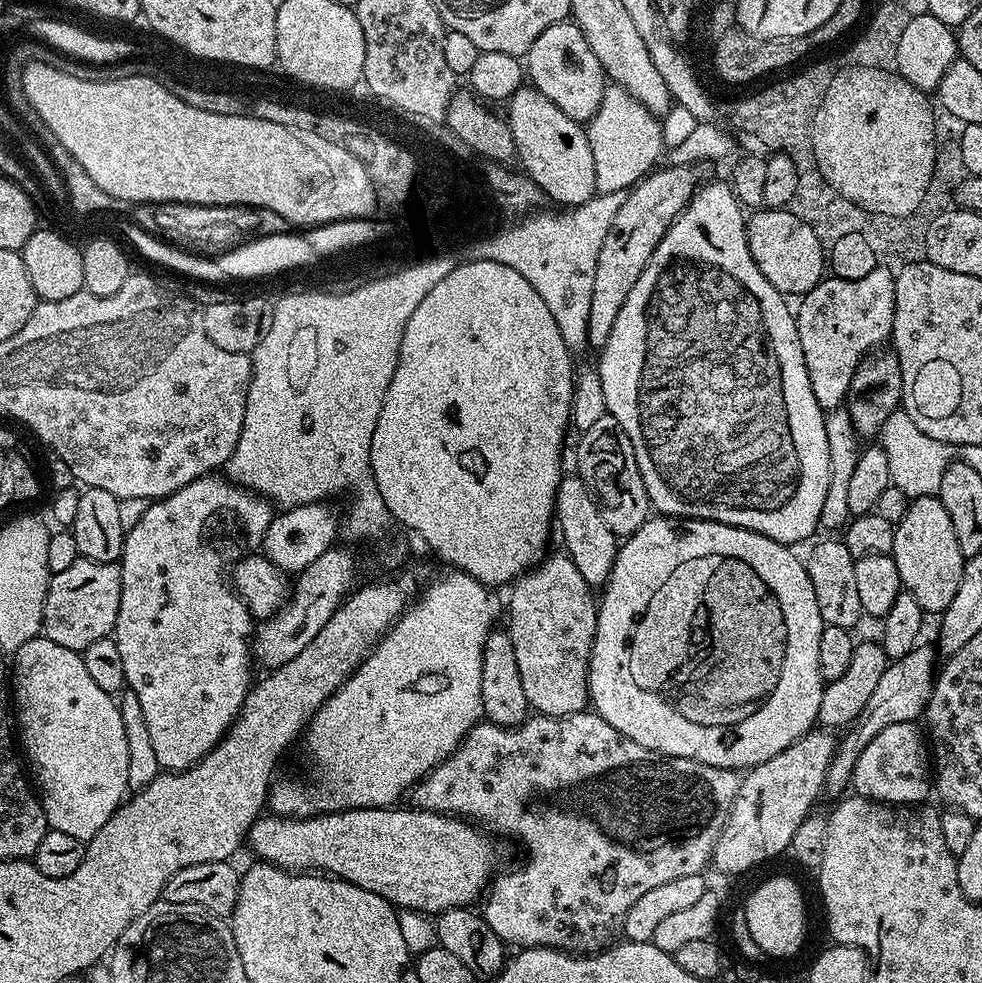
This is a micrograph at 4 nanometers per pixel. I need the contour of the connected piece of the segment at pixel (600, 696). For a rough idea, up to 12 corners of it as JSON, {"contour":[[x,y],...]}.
{"contour":[[653,515],[619,545],[591,707],[747,770],[812,731],[803,559]]}

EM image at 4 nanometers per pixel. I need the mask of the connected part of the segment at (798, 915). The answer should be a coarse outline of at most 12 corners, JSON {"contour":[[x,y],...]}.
{"contour":[[764,880],[742,904],[765,957],[796,956],[808,932],[804,892]]}

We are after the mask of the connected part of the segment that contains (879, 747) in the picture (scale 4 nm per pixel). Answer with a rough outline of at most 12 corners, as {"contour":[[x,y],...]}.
{"contour":[[912,724],[870,742],[854,766],[855,795],[919,805],[930,752]]}

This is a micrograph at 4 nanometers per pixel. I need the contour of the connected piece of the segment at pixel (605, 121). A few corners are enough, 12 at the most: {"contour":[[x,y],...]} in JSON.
{"contour":[[605,87],[586,124],[597,193],[627,192],[657,167],[661,121]]}

